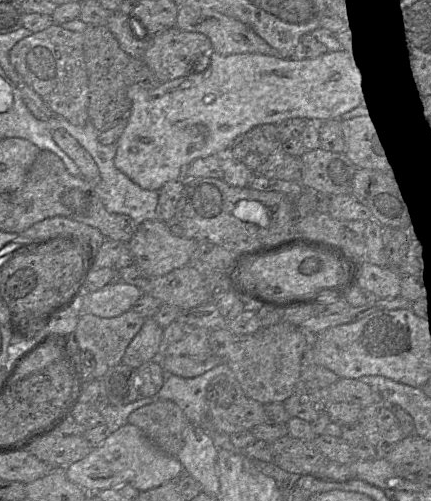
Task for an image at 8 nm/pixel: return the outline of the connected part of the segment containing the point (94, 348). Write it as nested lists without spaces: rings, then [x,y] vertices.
[[[129,310],[113,318],[101,318],[92,314],[79,317],[73,336],[81,351],[90,351],[95,359],[94,378],[101,379],[112,367],[122,363],[123,355],[146,318],[134,310]]]

